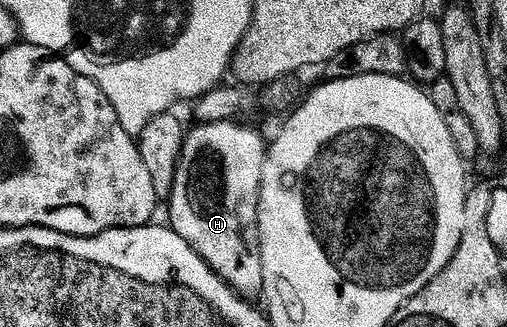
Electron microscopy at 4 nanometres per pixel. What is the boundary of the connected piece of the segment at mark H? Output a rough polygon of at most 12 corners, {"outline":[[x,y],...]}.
{"outline":[[190,127],[168,227],[244,300],[257,236],[267,140]]}

